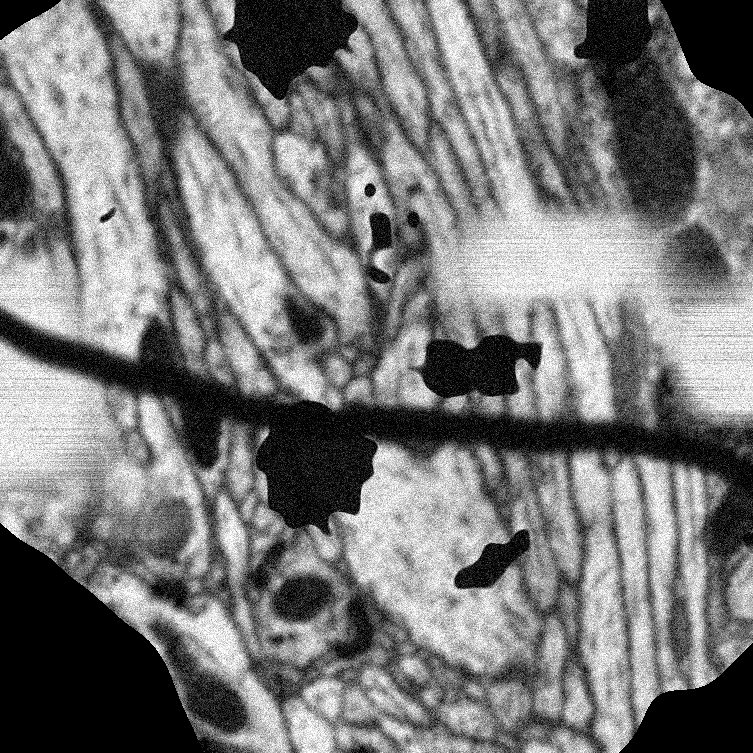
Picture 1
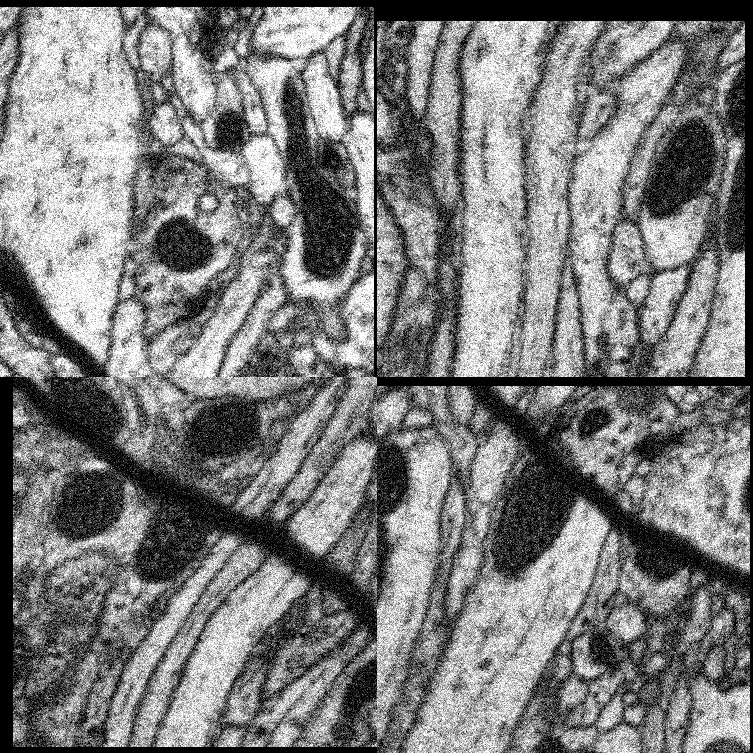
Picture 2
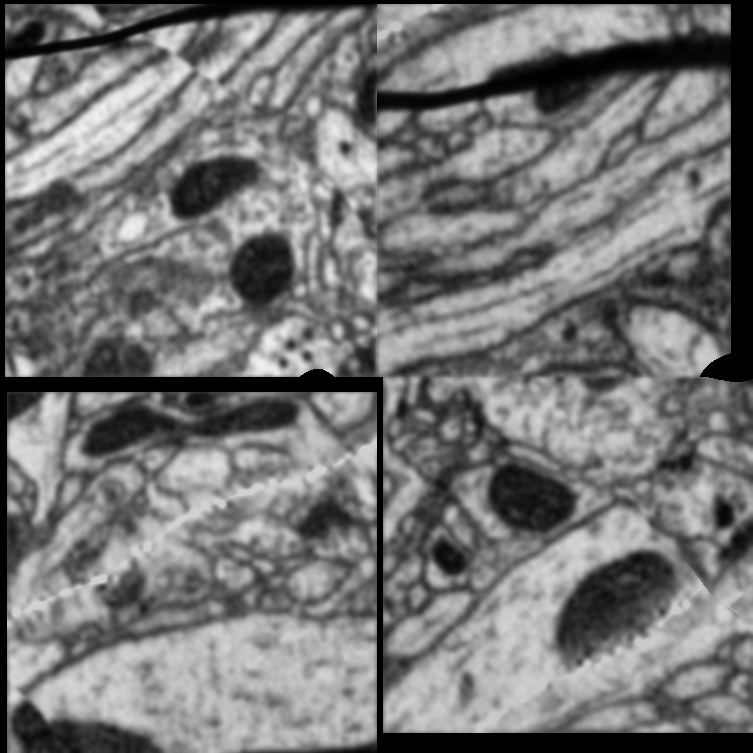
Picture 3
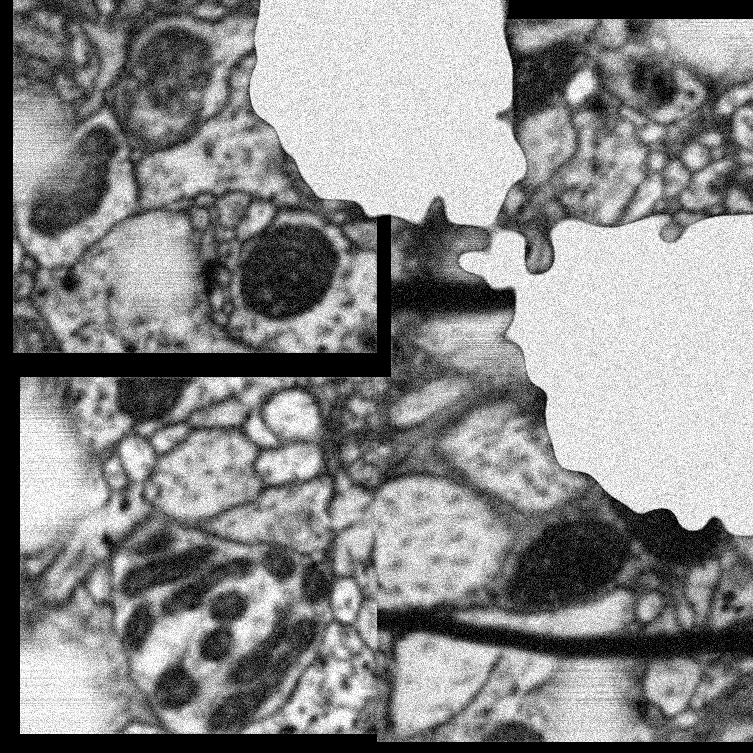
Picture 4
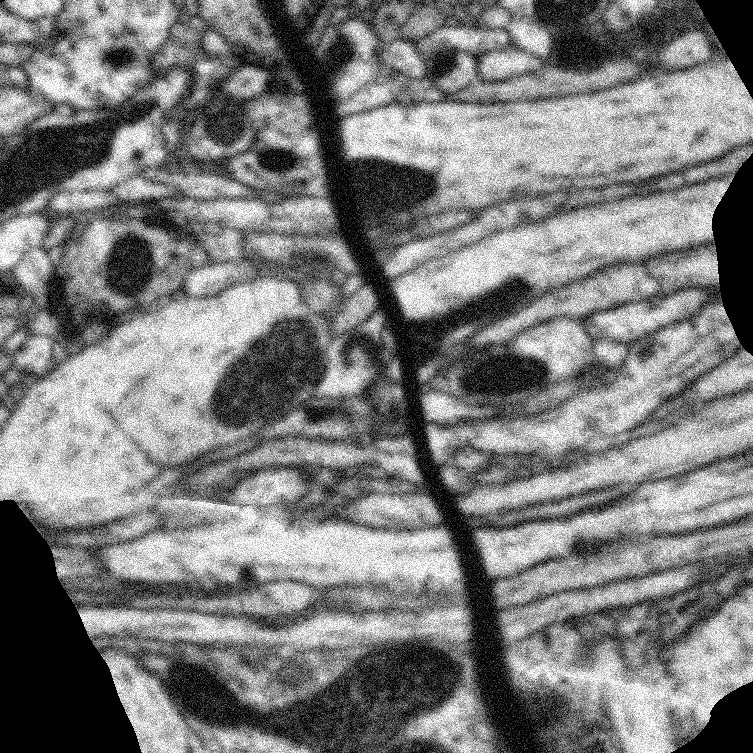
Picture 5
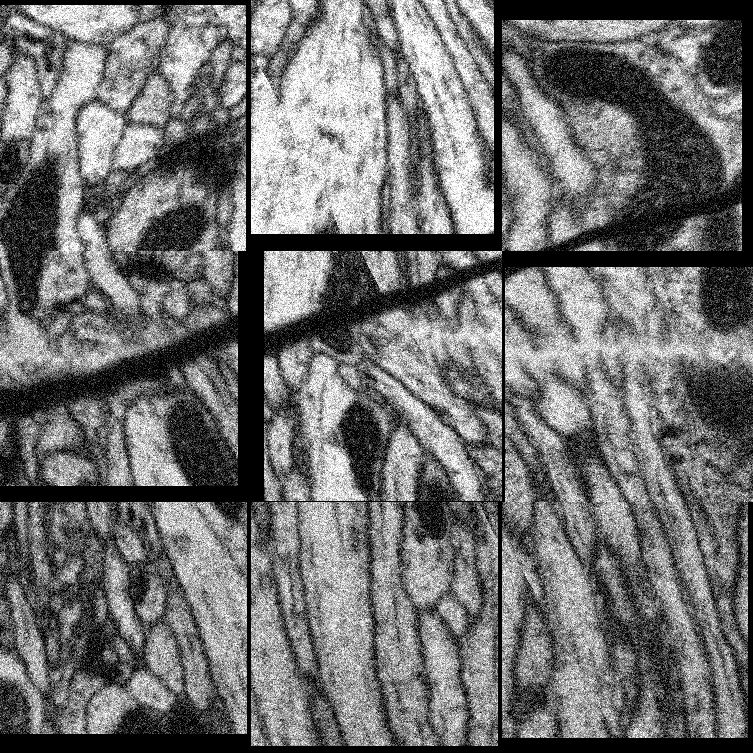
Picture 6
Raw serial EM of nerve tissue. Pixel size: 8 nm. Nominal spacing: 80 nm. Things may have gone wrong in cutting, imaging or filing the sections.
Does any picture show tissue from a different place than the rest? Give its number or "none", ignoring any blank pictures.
4

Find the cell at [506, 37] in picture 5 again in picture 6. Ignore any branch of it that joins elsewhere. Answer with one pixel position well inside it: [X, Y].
[114, 581]

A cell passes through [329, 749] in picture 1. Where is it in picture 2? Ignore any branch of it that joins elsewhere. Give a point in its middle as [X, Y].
[261, 153]

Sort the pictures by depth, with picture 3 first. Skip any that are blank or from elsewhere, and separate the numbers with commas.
3, 2, 5, 6, 1

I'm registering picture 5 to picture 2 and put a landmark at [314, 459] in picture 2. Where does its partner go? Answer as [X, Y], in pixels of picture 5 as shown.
[172, 599]

